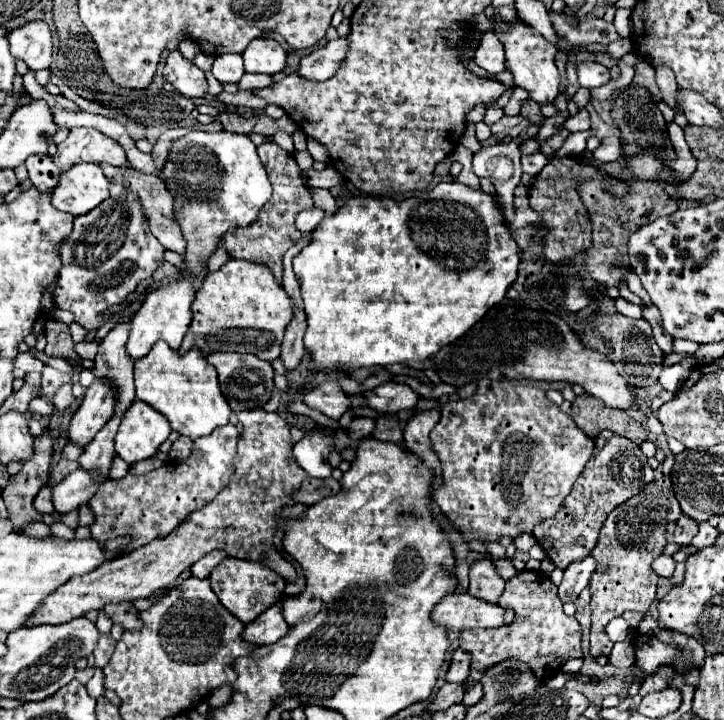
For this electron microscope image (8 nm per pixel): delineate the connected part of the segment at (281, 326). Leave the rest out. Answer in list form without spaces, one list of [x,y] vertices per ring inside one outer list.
[[[234,258],[206,276],[200,292],[196,292],[192,312],[194,318],[180,344],[180,354],[196,346],[206,356],[212,352],[240,352],[256,354],[262,360],[274,360],[280,356],[282,336],[292,320],[288,294],[276,284],[270,268]]]

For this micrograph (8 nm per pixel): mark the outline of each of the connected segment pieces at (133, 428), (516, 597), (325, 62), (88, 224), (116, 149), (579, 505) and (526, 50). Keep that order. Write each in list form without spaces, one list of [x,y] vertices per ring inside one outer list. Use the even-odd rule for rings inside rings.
[[[134,400],[116,434],[116,454],[128,464],[150,458],[168,438],[170,424],[152,406]]]
[[[530,570],[516,572],[516,576],[512,576],[506,582],[506,590],[500,596],[500,606],[512,608],[516,612],[512,624],[496,630],[492,628],[492,630],[460,632],[460,648],[472,654],[472,674],[466,678],[466,682],[478,682],[482,676],[476,676],[476,672],[482,672],[484,668],[504,662],[508,658],[528,662],[534,674],[540,680],[546,680],[548,676],[560,672],[566,660],[582,656],[580,624],[574,616],[566,616],[562,612],[562,602],[558,598],[557,587],[550,580],[539,578],[532,582]],[[532,590],[536,592],[536,596],[532,596]]]
[[[348,38],[330,40],[326,48],[320,48],[302,58],[298,74],[316,82],[328,80],[340,68],[346,54],[348,54]]]
[[[110,184],[110,198],[104,200],[100,208],[88,212],[88,216],[78,216],[74,220],[72,234],[68,236],[68,240],[62,242],[60,258],[62,258],[62,270],[58,274],[54,288],[54,302],[58,308],[70,310],[78,324],[82,324],[88,330],[96,330],[108,320],[108,316],[100,318],[102,312],[108,314],[112,306],[118,306],[130,292],[136,290],[136,286],[142,280],[148,280],[154,274],[154,270],[164,260],[164,246],[156,240],[156,236],[152,236],[138,198],[124,186]]]
[[[72,128],[68,138],[58,144],[58,154],[54,156],[54,164],[60,170],[70,170],[80,162],[108,162],[112,166],[124,166],[126,154],[124,148],[94,128]]]
[[[604,430],[600,436],[596,436],[592,460],[588,460],[584,472],[578,476],[570,496],[560,506],[560,512],[548,520],[542,520],[542,524],[536,524],[532,534],[538,538],[538,544],[544,548],[548,558],[556,566],[566,568],[568,564],[590,554],[608,512],[612,512],[624,500],[636,496],[636,492],[640,492],[640,488],[652,480],[654,470],[648,466],[640,446],[632,440],[626,440],[624,436]]]
[[[510,6],[496,8],[496,16],[504,22],[514,24],[506,34],[496,30],[496,34],[502,40],[504,50],[506,50],[506,68],[510,68],[514,74],[514,86],[526,88],[530,92],[530,98],[536,100],[538,104],[550,104],[560,94],[560,72],[554,64],[554,56],[556,56],[558,48],[554,44],[550,44],[542,34],[538,34],[532,26],[524,24],[518,18],[514,8],[510,8]]]

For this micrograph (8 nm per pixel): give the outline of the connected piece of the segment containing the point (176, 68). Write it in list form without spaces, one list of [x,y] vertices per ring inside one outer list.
[[[178,50],[168,54],[164,66],[164,78],[174,86],[174,90],[190,98],[202,98],[208,92],[208,82],[204,72],[196,68],[194,62],[186,60]]]

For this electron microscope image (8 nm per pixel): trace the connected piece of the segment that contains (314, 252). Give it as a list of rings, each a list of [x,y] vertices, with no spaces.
[[[440,182],[426,192],[406,192],[402,199],[391,197],[355,196],[348,200],[338,212],[332,216],[324,216],[322,222],[312,230],[310,244],[294,256],[294,274],[300,282],[304,310],[308,314],[308,330],[304,336],[304,346],[312,356],[316,368],[326,372],[338,372],[342,368],[364,368],[376,364],[408,364],[408,362],[424,362],[440,348],[458,340],[464,332],[468,332],[494,304],[498,304],[508,286],[516,280],[520,262],[520,248],[516,246],[512,232],[492,196],[482,190],[472,190],[460,182]]]

